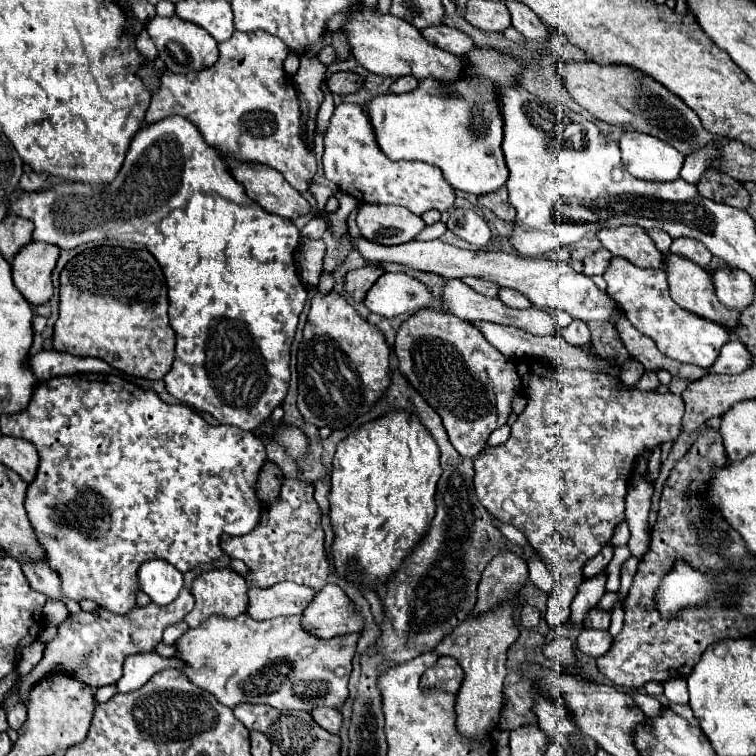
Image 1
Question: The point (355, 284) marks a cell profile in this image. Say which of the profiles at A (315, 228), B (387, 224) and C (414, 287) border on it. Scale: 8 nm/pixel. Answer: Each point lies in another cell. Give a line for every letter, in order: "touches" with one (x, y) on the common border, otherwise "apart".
A: apart
B: apart
C: touches (372, 285)

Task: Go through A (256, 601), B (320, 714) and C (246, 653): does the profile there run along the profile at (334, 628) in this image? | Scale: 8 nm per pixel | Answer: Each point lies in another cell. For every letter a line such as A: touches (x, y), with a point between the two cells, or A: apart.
A: touches (308, 603)
B: apart
C: touches (322, 637)

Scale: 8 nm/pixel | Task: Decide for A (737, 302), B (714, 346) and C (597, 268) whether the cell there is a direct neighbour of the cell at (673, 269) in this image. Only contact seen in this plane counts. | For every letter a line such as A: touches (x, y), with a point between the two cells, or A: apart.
A: touches (718, 297)
B: touches (690, 310)
C: apart

